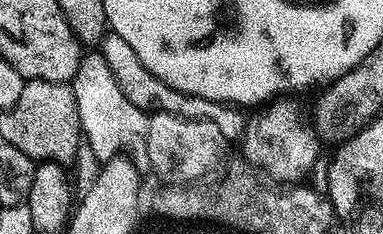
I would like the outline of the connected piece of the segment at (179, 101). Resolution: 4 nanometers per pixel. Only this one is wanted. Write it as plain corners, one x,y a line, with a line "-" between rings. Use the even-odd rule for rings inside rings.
110,31
105,34
100,44
100,51
107,59
121,90
136,107
145,111
156,110
157,112
170,113
195,121
212,122
224,136
225,142
236,143
241,140
247,126
247,116
239,106
204,99
201,96
186,95
185,92
170,87
145,67
138,59
138,55
131,50
130,45
117,33

